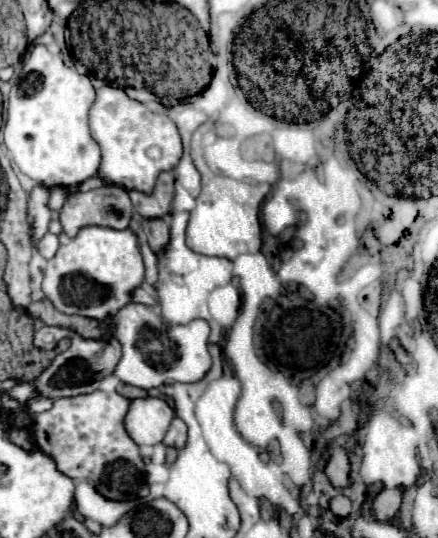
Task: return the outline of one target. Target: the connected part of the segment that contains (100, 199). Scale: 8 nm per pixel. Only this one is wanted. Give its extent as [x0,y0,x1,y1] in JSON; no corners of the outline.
[60,187,132,237]

